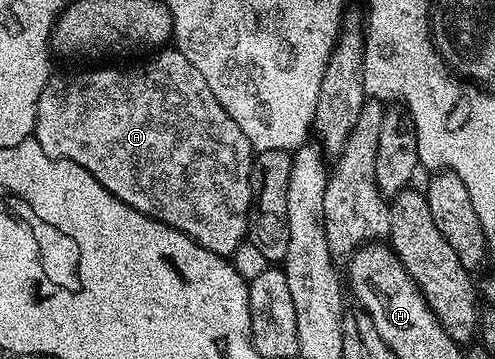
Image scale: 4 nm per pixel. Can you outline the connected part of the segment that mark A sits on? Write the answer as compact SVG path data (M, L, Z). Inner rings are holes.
M161 50L150 55L146 64L119 70L117 66L93 66L90 72L81 72L78 76L50 75L47 86L43 86L43 94L39 94L37 103L37 117L33 127L33 136L43 146L48 156L56 156L58 160L70 160L83 170L92 174L108 192L115 194L117 200L122 200L127 206L139 210L153 220L163 222L183 234L187 234L199 246L211 250L215 254L226 258L232 257L233 251L247 240L249 230L249 203L251 202L251 166L253 165L254 151L251 142L247 142L247 134L239 130L235 118L223 110L223 106L215 98L211 86L207 86L207 78L187 62L187 58L176 50Z

